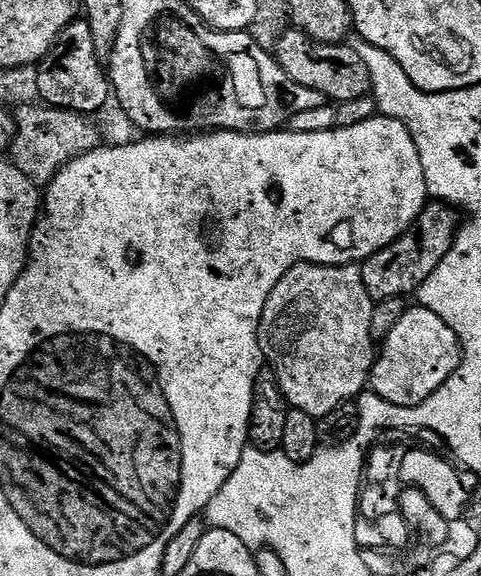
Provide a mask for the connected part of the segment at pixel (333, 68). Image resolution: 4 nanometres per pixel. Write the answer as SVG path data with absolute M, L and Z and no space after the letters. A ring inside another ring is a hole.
M289 30L281 38L279 45L273 49L273 55L281 66L281 70L285 70L285 74L289 74L289 78L293 78L293 82L297 82L301 86L309 86L309 90L317 90L328 101L344 104L353 98L361 98L371 92L369 66L365 66L365 62L361 62L361 54L357 54L354 47L348 46L346 43L322 44L305 35L304 32Z

